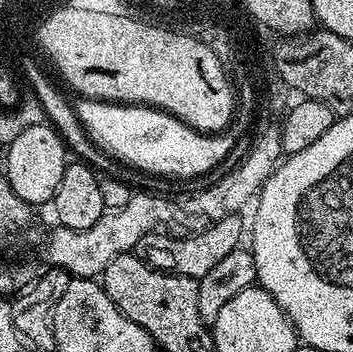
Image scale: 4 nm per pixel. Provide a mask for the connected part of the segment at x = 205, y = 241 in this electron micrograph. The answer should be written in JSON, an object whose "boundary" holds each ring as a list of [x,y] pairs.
{"boundary":[[[239,215],[230,218],[222,218],[222,222],[201,227],[200,232],[193,236],[180,236],[175,240],[172,236],[160,236],[156,232],[147,232],[138,241],[134,249],[134,255],[142,262],[146,262],[151,268],[159,268],[161,272],[173,272],[179,276],[195,276],[197,278],[210,274],[226,254],[237,251],[241,247],[240,239],[245,239],[246,224],[240,221]]]}

